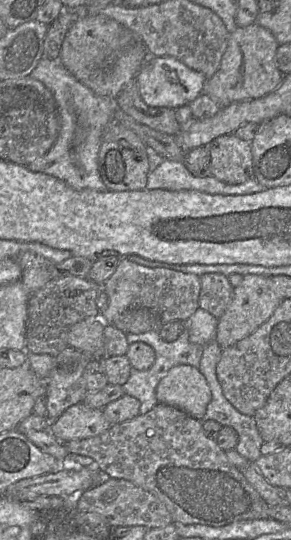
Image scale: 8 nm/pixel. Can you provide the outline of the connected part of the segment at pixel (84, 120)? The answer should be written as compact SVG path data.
M42 57L29 76L42 82L52 92L57 103L60 132L52 148L26 167L33 172L41 172L56 177L76 190L107 191L108 189L103 183L98 170L98 153L105 129L115 122L115 112L119 108L117 100L95 94L64 67L59 57L51 60Z

